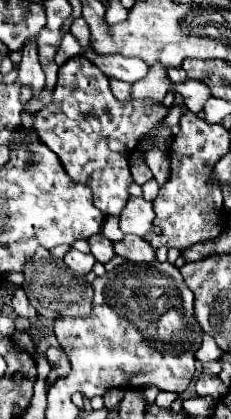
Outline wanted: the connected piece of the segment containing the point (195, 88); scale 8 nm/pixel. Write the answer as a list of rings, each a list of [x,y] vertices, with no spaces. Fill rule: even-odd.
[[[188,79],[186,83],[176,83],[176,91],[184,97],[184,103],[192,113],[202,111],[206,101],[212,97],[210,89],[202,81],[192,81],[192,79]]]

